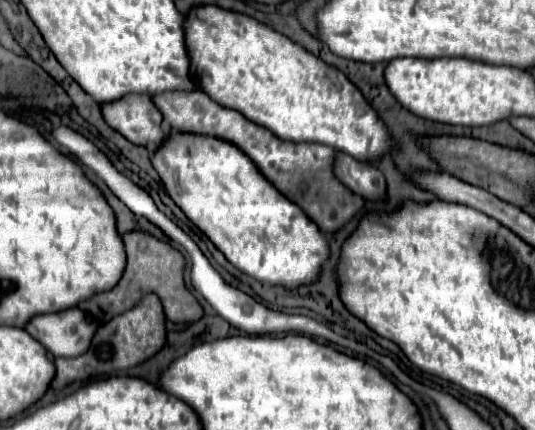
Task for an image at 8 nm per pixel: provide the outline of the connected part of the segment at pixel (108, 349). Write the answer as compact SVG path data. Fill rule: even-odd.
M146 294L138 302L138 306L126 310L126 314L114 316L110 322L100 326L92 338L90 348L86 354L80 354L78 358L54 358L56 374L50 382L52 388L62 388L74 380L88 380L100 374L108 374L114 370L132 368L150 356L154 356L166 340L166 326L164 326L164 312L158 296ZM156 300L156 302L154 302Z

